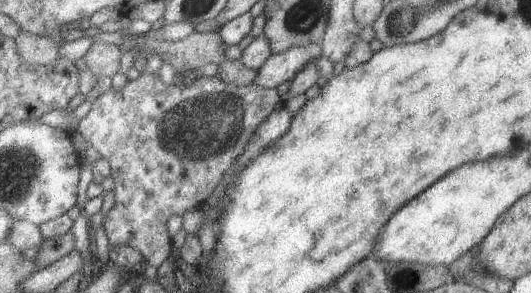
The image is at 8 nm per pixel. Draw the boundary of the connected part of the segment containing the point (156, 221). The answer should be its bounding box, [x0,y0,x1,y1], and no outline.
[79,71,284,267]

